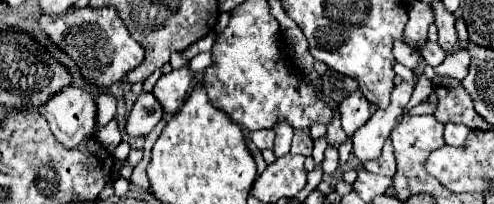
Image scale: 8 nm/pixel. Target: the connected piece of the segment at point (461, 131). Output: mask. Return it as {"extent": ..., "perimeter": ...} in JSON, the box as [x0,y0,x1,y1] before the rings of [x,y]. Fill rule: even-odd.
{"extent":[444,123,476,147],"perimeter":[[[448,123],[444,127],[444,141],[446,141],[446,145],[452,145],[452,147],[464,147],[464,143],[468,141],[470,131],[476,131],[476,129],[456,125],[456,123]]]}

